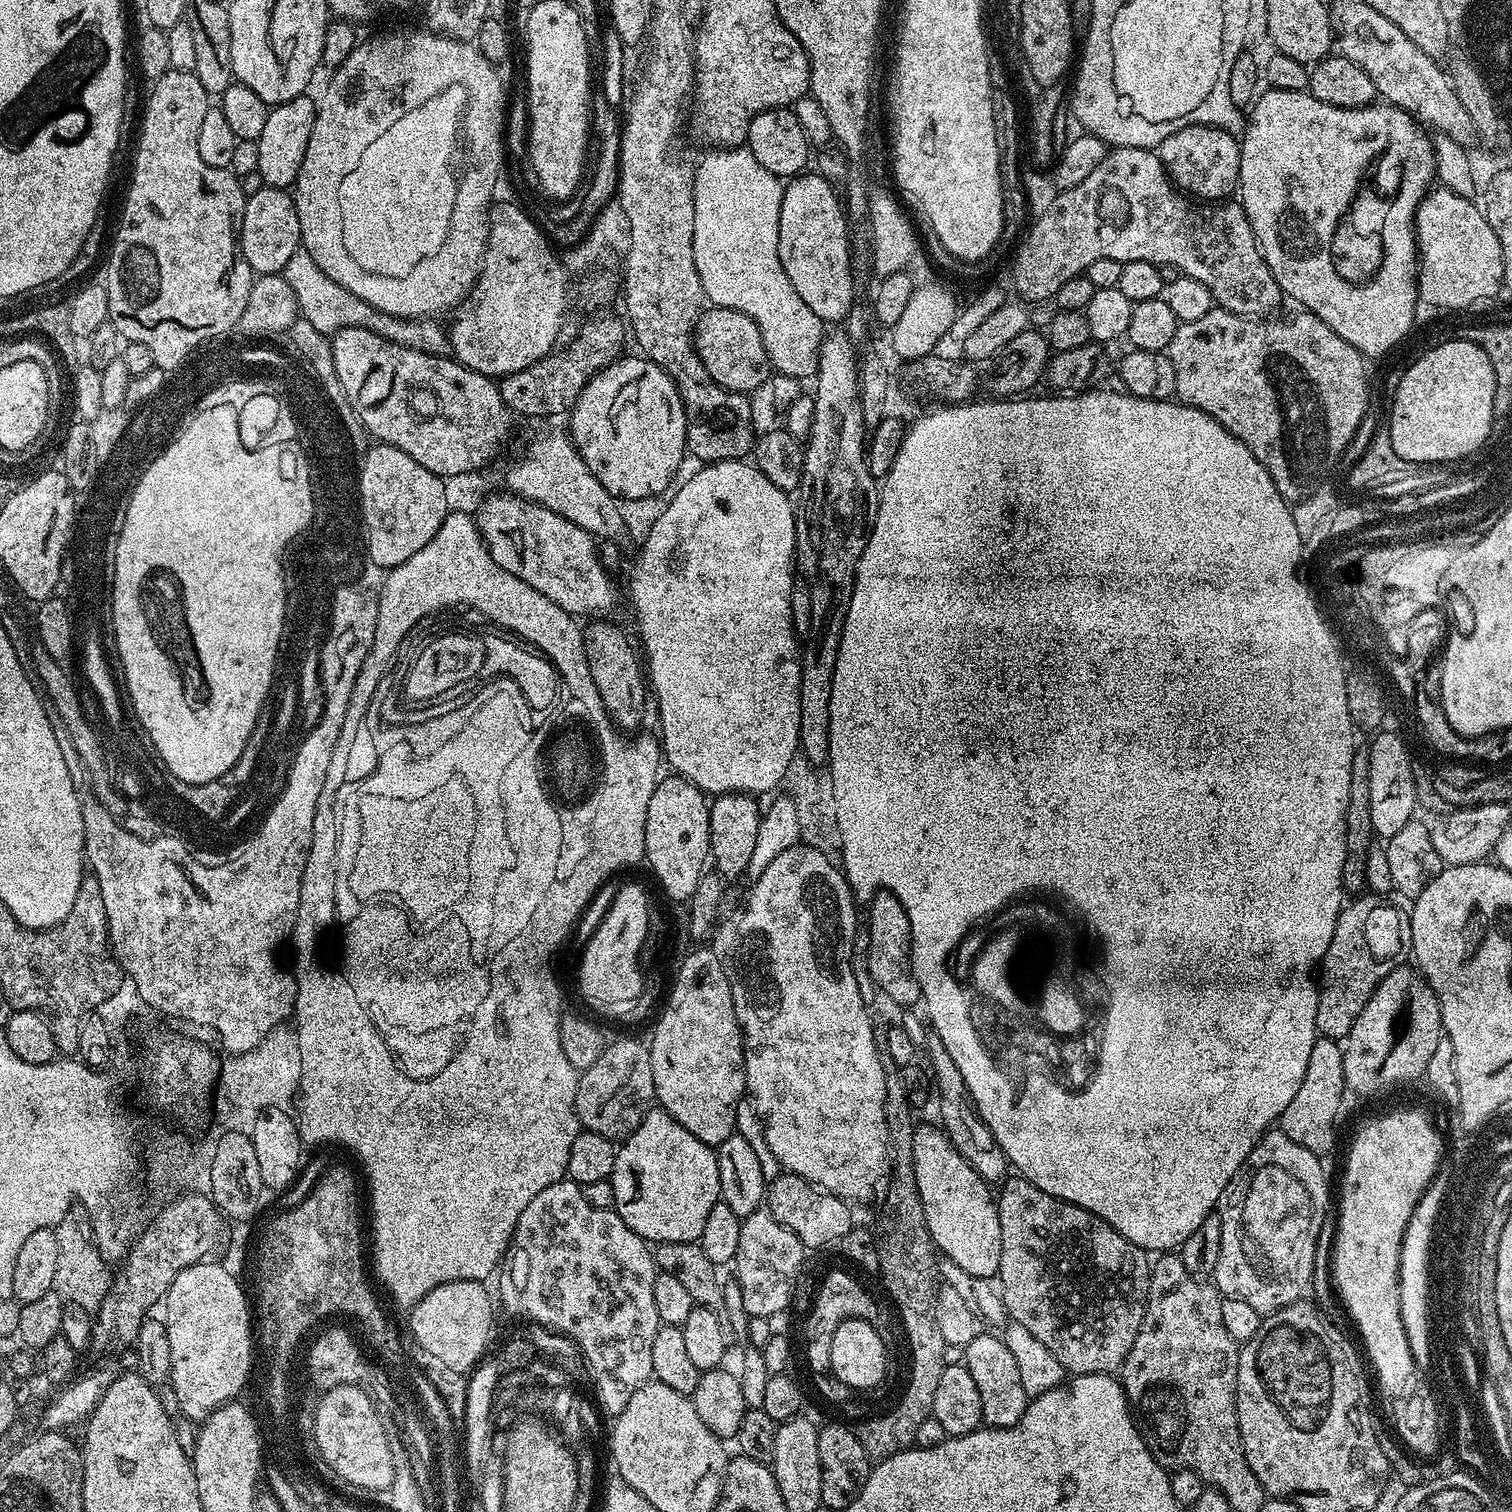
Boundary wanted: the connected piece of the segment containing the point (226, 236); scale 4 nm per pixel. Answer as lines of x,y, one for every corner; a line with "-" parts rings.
170,70
165,79
160,80
152,97
151,107
148,109
147,128
144,128
143,148
140,148
139,165
136,168
135,183
132,185
131,199
128,200
127,215
124,215
123,227
120,228
119,239
116,240
115,255
112,256
111,279
109,281
109,314
111,327
120,331
125,341
142,342
142,346
150,349
154,354
157,369
176,370
192,345
197,340
215,335
223,337
223,332
235,329
242,318
242,309
246,306
246,298
250,298
250,290
254,273
240,252
238,229
244,213
246,191
242,185
241,177
227,168
206,166
202,162
202,154
198,154
198,133
202,127
202,118
206,118
210,107
208,91
198,82
195,72
177,72

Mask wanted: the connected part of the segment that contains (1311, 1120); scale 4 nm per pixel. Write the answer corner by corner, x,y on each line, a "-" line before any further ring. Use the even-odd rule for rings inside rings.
1317,1035
1314,1042
1314,1050
1310,1050
1310,1062
1306,1062
1306,1074
1302,1078
1302,1086
1298,1086
1294,1099
1290,1106
1280,1115
1278,1121
1279,1131
1286,1134
1286,1138
1294,1138
1298,1146
1306,1146
1315,1156
1322,1157
1325,1149
1332,1146
1331,1139
1334,1138
1333,1126
1331,1124
1338,1118
1338,1106
1345,1095
1344,1082
1344,1050
1340,1040
1331,1040
1329,1036

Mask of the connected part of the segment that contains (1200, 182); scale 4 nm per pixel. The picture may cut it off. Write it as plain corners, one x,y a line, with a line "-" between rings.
1191,124
1166,138
1158,149
1168,179
1179,191
1200,202
1220,202
1237,191
1240,183
1240,140
1224,128

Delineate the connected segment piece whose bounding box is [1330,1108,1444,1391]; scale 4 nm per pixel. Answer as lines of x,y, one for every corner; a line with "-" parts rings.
1400,1108
1397,1112
1388,1112
1379,1114
1375,1123
1367,1128
1364,1128
1363,1135
1356,1140
1356,1147
1353,1148
1351,1163
1348,1164
1347,1184
1344,1184
1344,1190
1338,1194
1340,1201
1340,1212
1338,1211
1338,1219
1336,1222
1335,1243
1331,1250
1331,1282
1334,1285
1335,1291
1338,1293
1339,1303
1344,1303
1344,1308
1347,1319
1358,1319
1360,1327
1363,1328
1365,1339
1367,1339
1368,1347
1371,1348
1373,1359
1376,1360
1377,1368
1380,1369
1381,1381
1384,1382
1384,1387
1389,1388
1389,1391
1401,1391
1406,1384
1407,1379
1411,1375
1411,1361
1408,1357
1408,1348
1404,1341
1404,1332
1400,1331
1400,1319
1396,1313
1396,1295
1395,1295
1395,1269
1396,1257
1400,1255
1403,1244
1403,1236
1408,1228
1412,1215
1414,1214
1415,1206
1419,1203
1424,1191
1427,1190
1429,1184
1435,1178
1436,1173
1440,1168
1440,1156
1437,1148
1444,1144
1441,1133
1436,1133
1436,1128
1432,1125
1432,1120
1424,1112
1419,1112
1416,1108

